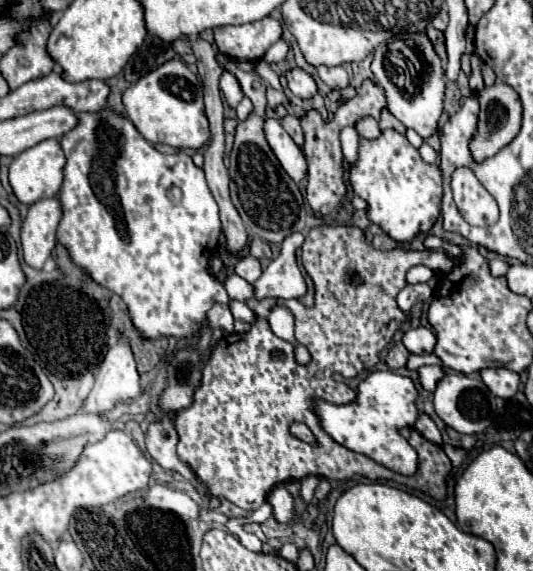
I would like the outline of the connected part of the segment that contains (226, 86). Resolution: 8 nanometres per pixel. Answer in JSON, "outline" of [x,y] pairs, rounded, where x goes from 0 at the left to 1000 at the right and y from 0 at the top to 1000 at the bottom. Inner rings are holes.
{"outline":[[[418,121],[411,152],[415,152],[415,163],[422,166],[422,173],[426,173],[426,180],[430,180],[433,187],[441,187],[441,184],[456,173],[456,159],[452,159],[452,152],[448,152],[448,142],[445,142],[441,131],[433,131],[433,124],[426,124],[426,121]]]}

